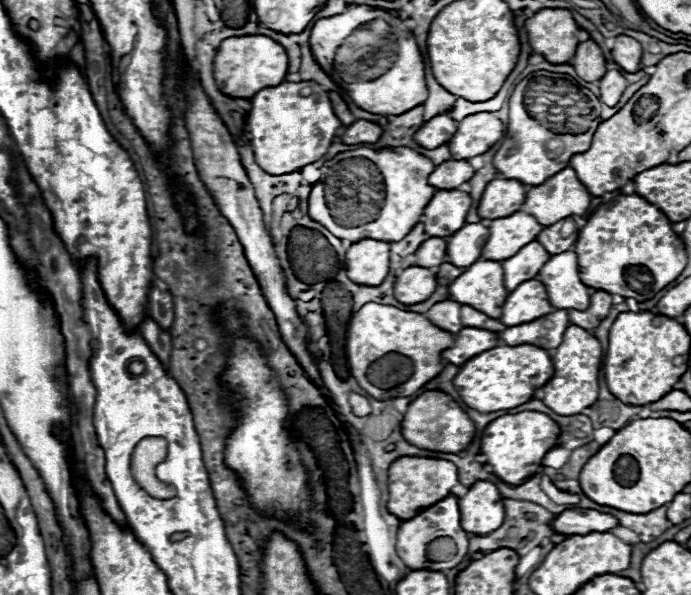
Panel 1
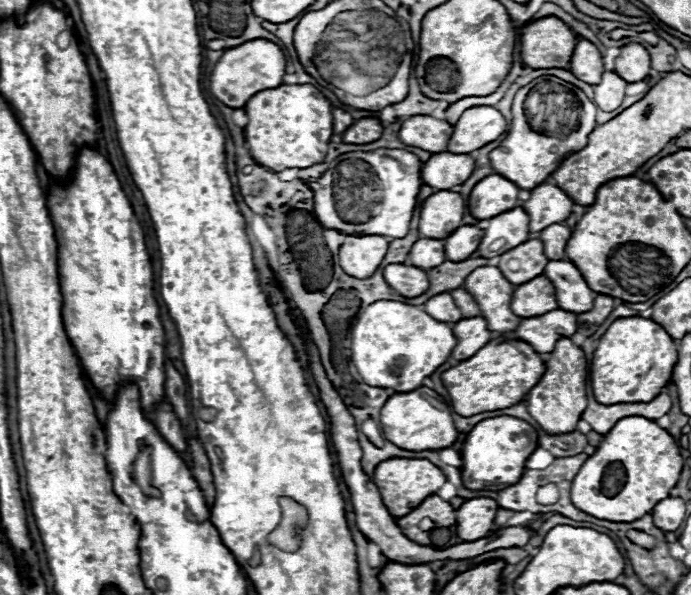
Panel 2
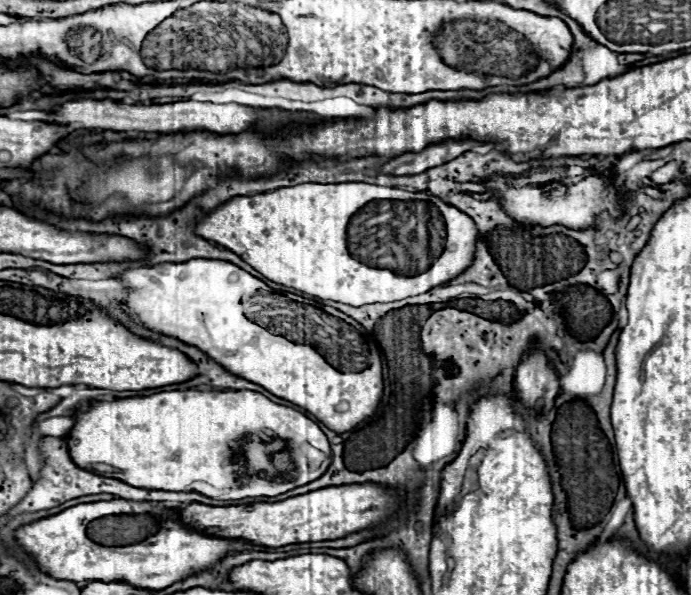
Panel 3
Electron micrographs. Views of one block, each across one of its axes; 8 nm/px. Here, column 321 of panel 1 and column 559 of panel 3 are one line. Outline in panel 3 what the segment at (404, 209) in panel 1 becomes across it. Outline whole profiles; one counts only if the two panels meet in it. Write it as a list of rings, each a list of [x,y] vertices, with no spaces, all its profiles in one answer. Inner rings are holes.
[[[492,176],[490,180],[494,182],[494,188],[490,188],[488,192],[498,196],[506,208],[506,214],[510,214],[522,226],[562,224],[572,230],[584,230],[594,224],[596,214],[602,210],[608,210],[616,218],[622,216],[622,212],[618,208],[622,198],[616,196],[616,192],[612,188],[606,188],[598,176],[588,176],[588,178],[568,184],[568,186],[564,186],[560,182],[552,182],[546,186],[524,186],[524,188],[508,188],[502,184],[504,180],[498,176]]]

